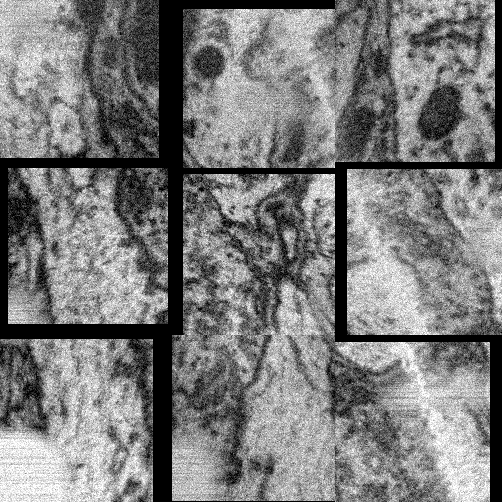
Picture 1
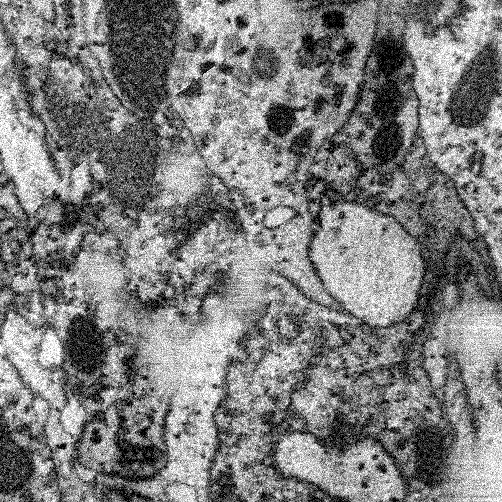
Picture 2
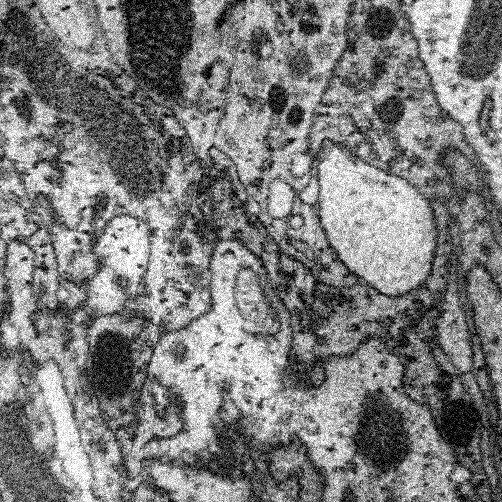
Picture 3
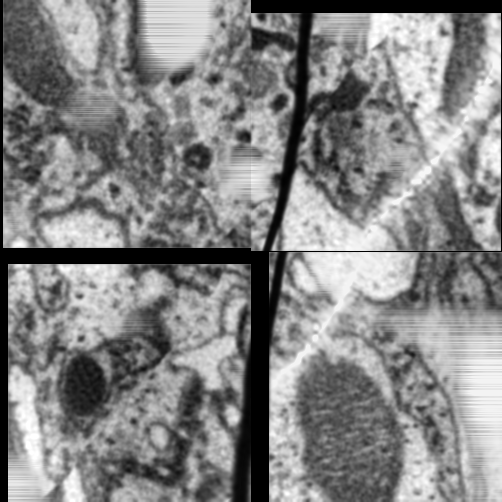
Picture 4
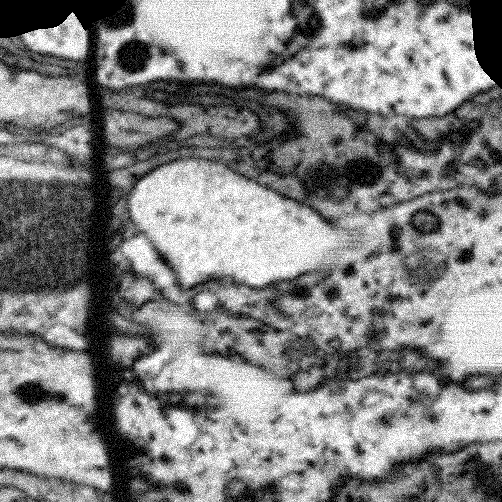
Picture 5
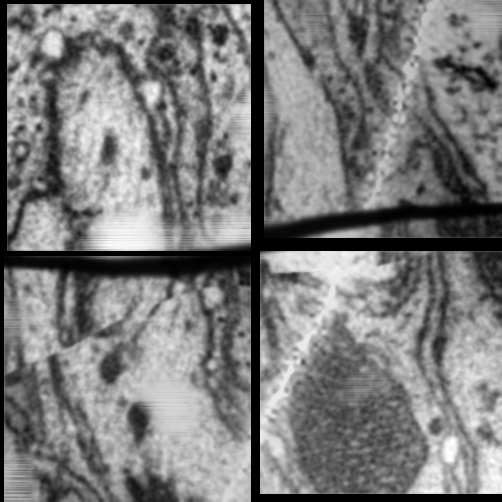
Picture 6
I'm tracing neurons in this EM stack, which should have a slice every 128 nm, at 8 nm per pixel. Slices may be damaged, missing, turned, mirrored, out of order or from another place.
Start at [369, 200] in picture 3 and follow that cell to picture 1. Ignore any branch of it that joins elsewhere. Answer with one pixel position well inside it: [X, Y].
[387, 308]

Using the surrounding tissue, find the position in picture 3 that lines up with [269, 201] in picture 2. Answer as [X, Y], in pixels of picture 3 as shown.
[274, 178]

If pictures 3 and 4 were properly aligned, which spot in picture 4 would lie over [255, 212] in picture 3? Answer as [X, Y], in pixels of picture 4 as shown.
[247, 239]

